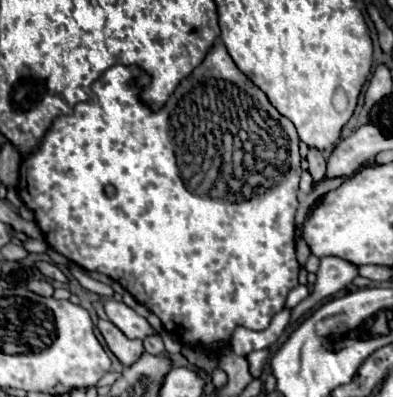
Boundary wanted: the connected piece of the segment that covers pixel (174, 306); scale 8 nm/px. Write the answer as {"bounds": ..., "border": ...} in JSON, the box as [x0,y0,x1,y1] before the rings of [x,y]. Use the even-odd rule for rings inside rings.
{"bounds":[18,41,300,355],"border":[[[216,41],[206,53],[202,63],[180,81],[168,101],[158,109],[150,109],[148,103],[140,99],[140,93],[150,85],[150,75],[136,65],[114,65],[92,85],[92,103],[78,103],[70,115],[60,115],[52,121],[50,129],[44,133],[40,147],[22,157],[18,175],[18,197],[32,209],[34,219],[50,247],[70,261],[78,263],[88,271],[98,271],[114,281],[118,281],[134,299],[146,305],[152,313],[160,317],[164,329],[182,345],[198,345],[218,355],[222,345],[230,341],[232,331],[244,325],[252,331],[262,331],[270,325],[270,319],[284,309],[284,301],[290,289],[298,285],[300,265],[296,261],[294,245],[294,215],[298,209],[298,181],[300,181],[300,153],[298,153],[298,133],[290,119],[278,113],[278,109],[268,101],[266,93],[256,87],[230,59],[222,41]],[[244,157],[250,157],[254,167],[244,165]]]}

